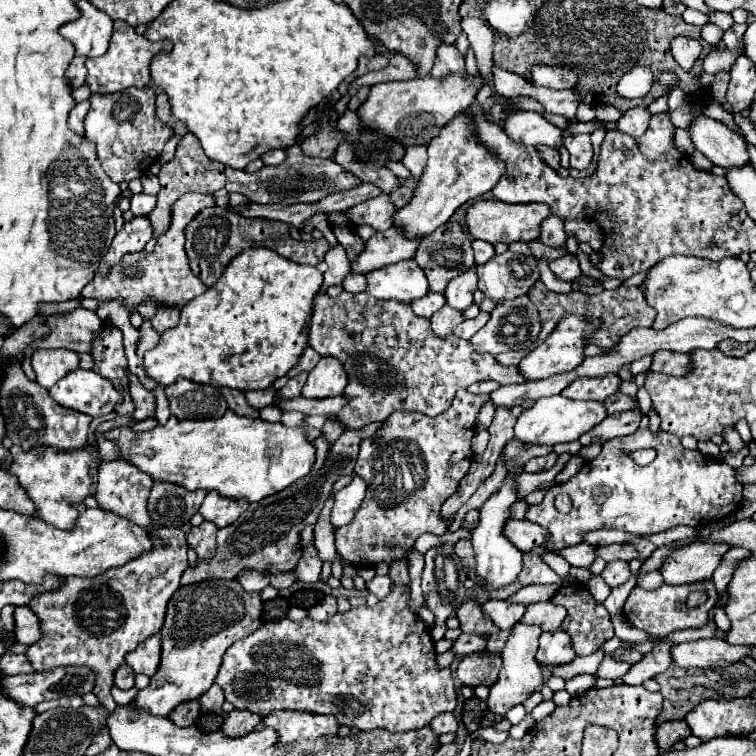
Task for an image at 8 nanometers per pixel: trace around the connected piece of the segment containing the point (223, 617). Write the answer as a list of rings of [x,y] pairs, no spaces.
[[[207,580],[179,588],[169,600],[161,628],[161,666],[157,674],[151,676],[151,684],[139,690],[135,704],[149,708],[151,714],[167,716],[175,706],[197,700],[213,686],[225,650],[261,626],[261,612],[261,592],[247,592],[237,580]]]

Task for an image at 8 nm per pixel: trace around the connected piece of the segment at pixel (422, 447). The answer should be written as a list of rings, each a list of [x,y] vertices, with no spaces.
[[[459,390],[449,406],[447,412],[431,418],[425,414],[401,410],[393,412],[391,418],[377,430],[375,436],[365,438],[361,442],[359,458],[355,464],[355,474],[361,476],[367,484],[367,494],[357,508],[357,514],[353,516],[353,522],[349,526],[341,526],[337,530],[337,552],[351,564],[355,566],[373,566],[379,560],[391,562],[395,558],[403,558],[415,544],[415,538],[421,536],[423,532],[431,534],[445,534],[445,522],[439,520],[439,510],[441,504],[453,496],[459,488],[461,478],[467,474],[473,452],[471,452],[471,438],[475,434],[475,418],[483,402],[487,402],[487,394],[471,394],[467,390]]]

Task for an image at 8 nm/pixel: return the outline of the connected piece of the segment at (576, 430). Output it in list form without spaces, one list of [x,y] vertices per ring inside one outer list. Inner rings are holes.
[[[549,396],[537,400],[529,410],[522,412],[521,406],[511,409],[514,416],[519,417],[515,424],[515,438],[531,444],[559,444],[559,442],[573,442],[579,440],[581,434],[589,432],[593,426],[607,418],[607,410],[603,402],[593,400],[567,400],[563,396]]]

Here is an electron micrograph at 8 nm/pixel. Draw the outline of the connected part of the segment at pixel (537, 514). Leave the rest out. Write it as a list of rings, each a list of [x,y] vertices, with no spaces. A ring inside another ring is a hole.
[[[649,428],[645,430],[637,430],[629,436],[623,438],[613,438],[605,444],[601,444],[601,454],[595,460],[589,460],[571,480],[567,480],[565,484],[557,484],[553,486],[545,500],[539,506],[531,506],[527,512],[527,520],[543,526],[549,530],[549,546],[553,548],[567,548],[567,546],[575,546],[579,542],[583,542],[583,536],[591,530],[601,530],[601,528],[617,528],[629,534],[637,534],[637,536],[651,536],[657,532],[665,532],[671,530],[679,524],[685,526],[701,526],[701,524],[709,524],[709,522],[719,522],[723,518],[727,518],[731,512],[735,512],[739,508],[739,502],[743,500],[743,484],[737,482],[735,478],[735,470],[731,466],[727,466],[725,462],[717,460],[717,458],[709,458],[705,454],[701,454],[699,450],[687,450],[681,446],[679,438],[669,434],[669,432],[651,432]],[[643,448],[655,448],[657,450],[657,458],[649,464],[649,466],[639,466],[635,464],[635,460],[631,458],[631,454],[635,450],[643,450]],[[557,494],[567,494],[573,502],[571,510],[567,514],[557,512],[555,508],[555,496]]]

